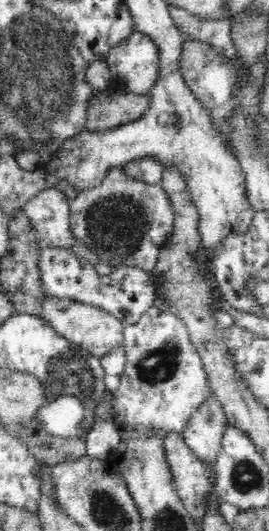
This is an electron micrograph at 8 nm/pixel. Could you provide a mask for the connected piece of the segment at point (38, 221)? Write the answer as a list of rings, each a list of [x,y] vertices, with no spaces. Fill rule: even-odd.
[[[43,188],[30,197],[22,209],[36,231],[35,237],[42,249],[48,246],[65,248],[80,258],[88,259],[93,266],[98,264],[99,256],[88,250],[83,240],[72,236],[70,203],[60,189]]]

